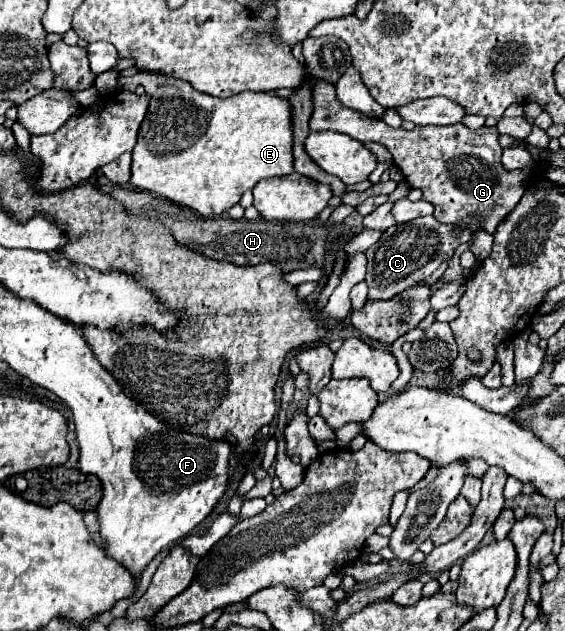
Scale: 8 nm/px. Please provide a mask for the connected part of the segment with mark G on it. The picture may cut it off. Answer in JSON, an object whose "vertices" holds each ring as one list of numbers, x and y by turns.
{"vertices":[[317,81,313,87,313,115,309,127,311,131,339,131,361,143,375,141,385,145,407,183,421,189,423,199,435,205,433,215,441,223,457,223,469,213,479,213,485,219,483,229,493,235,497,225,515,209,529,183,523,171,503,171,499,131,495,127,471,131,459,123,455,127,415,127,411,131,401,127,393,129,377,117,367,117,365,113,345,107,337,99,335,87,327,81]]}

